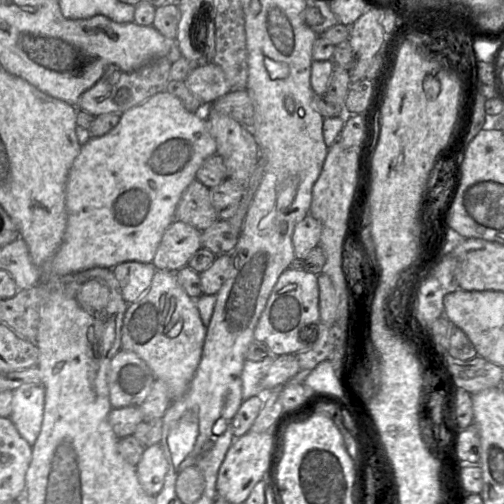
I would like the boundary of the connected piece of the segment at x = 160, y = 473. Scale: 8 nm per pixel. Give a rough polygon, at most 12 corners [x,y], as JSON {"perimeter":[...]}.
{"perimeter":[[160,444],[145,447],[136,465],[143,490],[156,496],[168,464]]}

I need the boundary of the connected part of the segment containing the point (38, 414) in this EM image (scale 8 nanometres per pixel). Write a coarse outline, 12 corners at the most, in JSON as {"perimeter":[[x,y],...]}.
{"perimeter":[[44,387],[12,392],[9,417],[32,447],[43,421]]}

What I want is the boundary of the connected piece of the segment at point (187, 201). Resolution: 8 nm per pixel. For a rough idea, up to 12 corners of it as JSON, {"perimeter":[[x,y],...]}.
{"perimeter":[[194,179],[175,220],[199,231],[218,220],[210,190]]}

